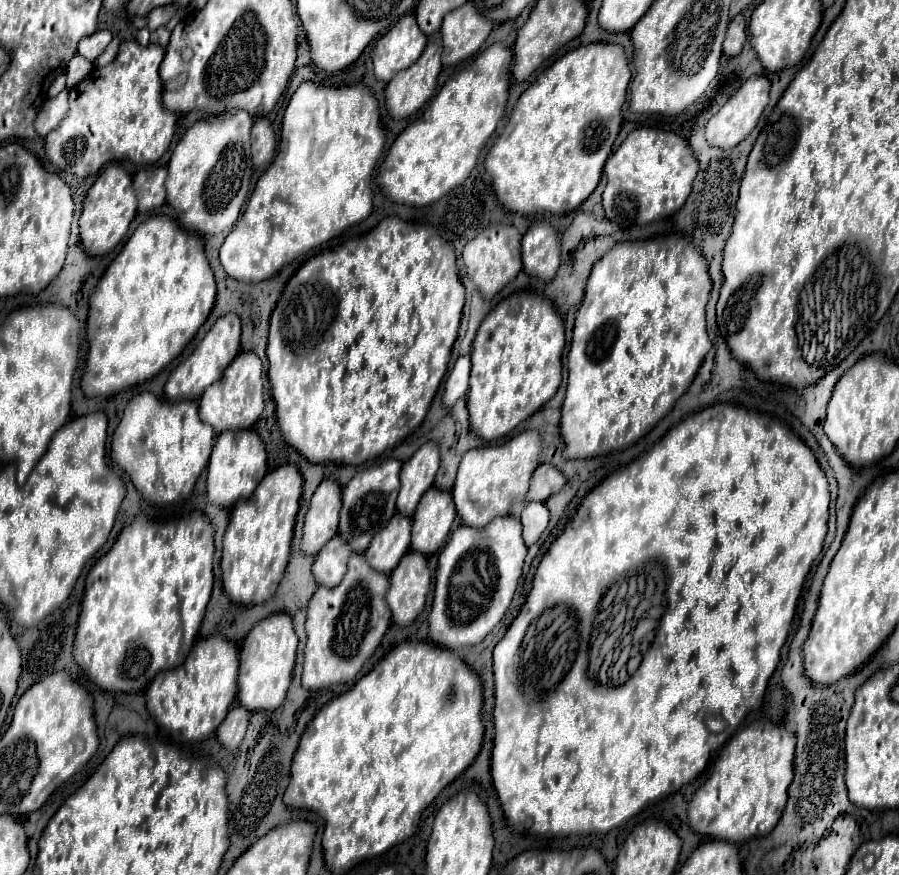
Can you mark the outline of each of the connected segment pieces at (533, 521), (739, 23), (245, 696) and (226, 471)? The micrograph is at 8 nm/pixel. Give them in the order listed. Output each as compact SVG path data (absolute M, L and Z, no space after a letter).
M529 502L523 508L521 514L521 524L523 524L523 540L527 546L535 544L543 530L549 524L549 510L545 502Z
M739 14L731 20L731 24L727 28L727 36L725 36L725 42L723 42L723 54L725 56L737 56L743 50L745 38L747 38L745 18Z
M271 614L269 618L257 622L245 636L241 646L241 666L237 682L239 706L247 706L251 712L271 712L281 706L285 692L291 682L291 672L297 652L297 634L293 622L287 614Z
M233 430L219 434L207 466L207 498L211 504L229 508L237 500L247 500L267 472L265 448L253 430Z

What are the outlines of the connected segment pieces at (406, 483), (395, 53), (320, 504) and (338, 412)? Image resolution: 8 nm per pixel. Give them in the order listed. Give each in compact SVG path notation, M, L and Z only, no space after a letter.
M427 442L413 454L411 460L403 464L399 474L401 490L397 496L399 514L407 514L407 518L415 514L421 496L433 486L435 474L439 470L439 460L439 446L435 442Z
M403 16L373 50L375 78L389 82L399 70L411 66L425 50L427 36L419 30L415 16Z
M327 478L315 490L309 510L305 514L301 552L315 556L335 534L341 510L341 486Z
M389 216L381 220L369 234L349 240L343 246L323 252L309 262L305 262L297 274L287 282L283 296L279 298L269 328L269 344L267 344L267 358L269 358L269 382L271 394L275 400L275 414L281 428L285 442L297 448L309 462L323 464L323 462L339 462L347 466L359 466L377 454L383 454L387 448L395 446L399 440L409 436L423 420L429 410L429 404L447 372L449 356L453 342L457 338L461 310L465 302L465 288L459 280L457 266L455 266L455 250L437 234L437 230L429 224L403 222L401 218Z

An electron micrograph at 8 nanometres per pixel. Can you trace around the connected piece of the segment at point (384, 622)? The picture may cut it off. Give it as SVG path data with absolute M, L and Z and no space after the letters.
M353 554L349 572L335 588L317 588L307 608L307 644L303 662L303 688L319 690L329 684L353 680L369 656L377 650L391 624L391 610L385 594L389 576L373 570L363 554Z

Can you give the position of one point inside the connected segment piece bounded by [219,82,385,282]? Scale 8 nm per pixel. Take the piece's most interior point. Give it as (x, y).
(319, 184)

